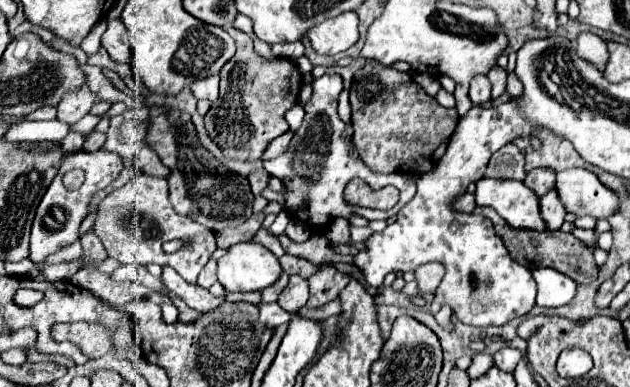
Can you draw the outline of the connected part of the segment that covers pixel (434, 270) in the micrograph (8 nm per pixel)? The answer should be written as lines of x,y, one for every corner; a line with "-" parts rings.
440,262
422,264
416,270
416,278
418,278
420,292
434,292
444,278
444,266
440,266

